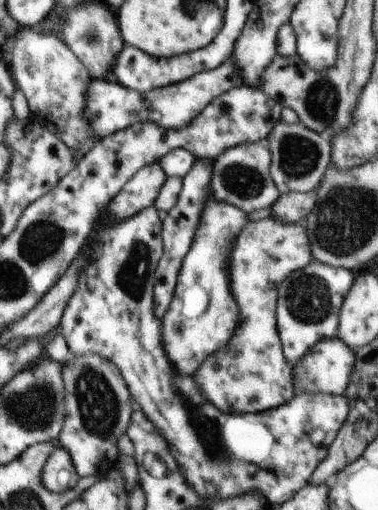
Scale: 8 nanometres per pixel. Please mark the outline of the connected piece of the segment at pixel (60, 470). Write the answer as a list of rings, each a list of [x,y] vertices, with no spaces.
[[[57,446],[44,469],[44,485],[53,493],[63,493],[75,488],[80,478],[72,455],[64,446]]]

